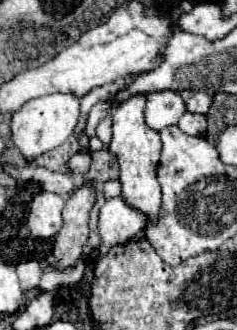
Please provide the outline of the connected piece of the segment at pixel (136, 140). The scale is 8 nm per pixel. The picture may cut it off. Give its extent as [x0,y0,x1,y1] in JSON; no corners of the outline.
[109,95,161,223]

